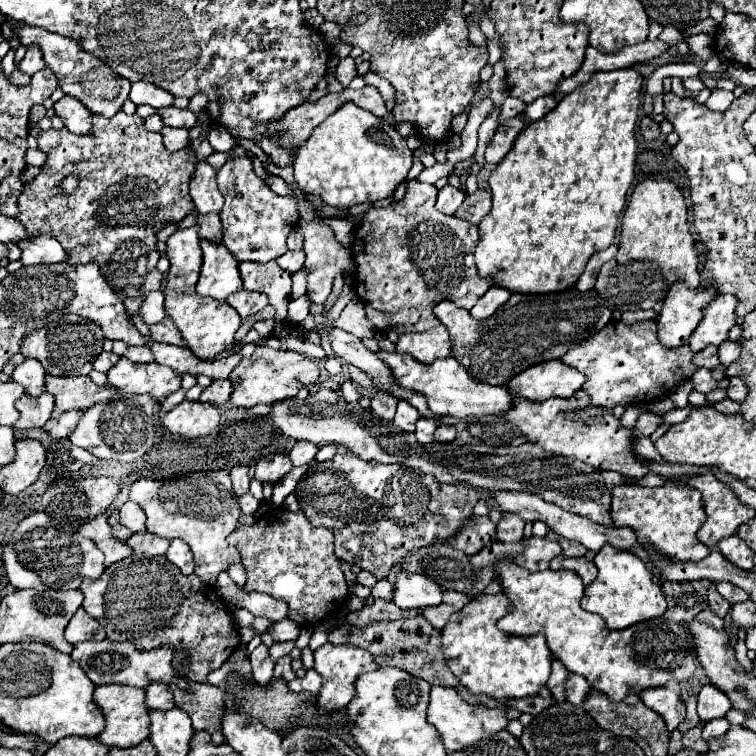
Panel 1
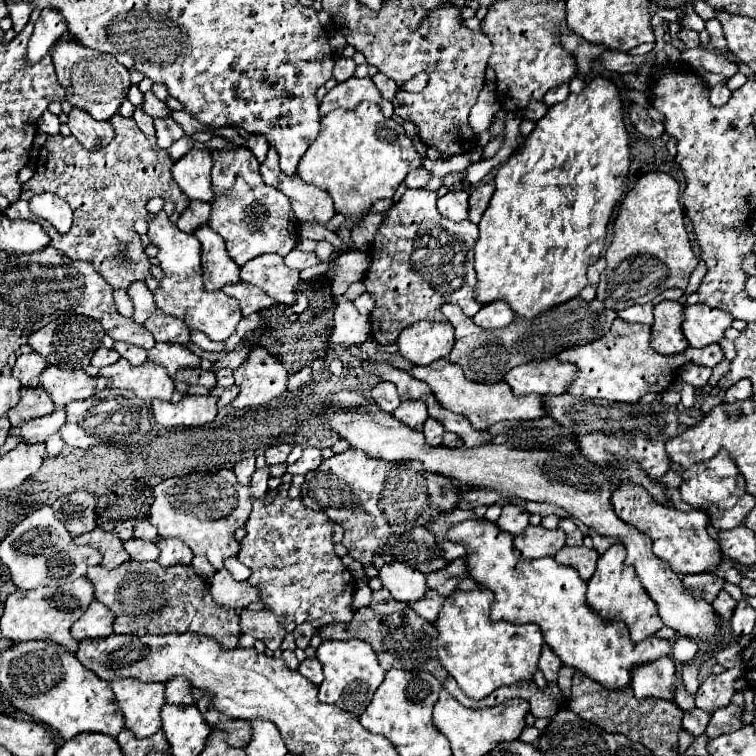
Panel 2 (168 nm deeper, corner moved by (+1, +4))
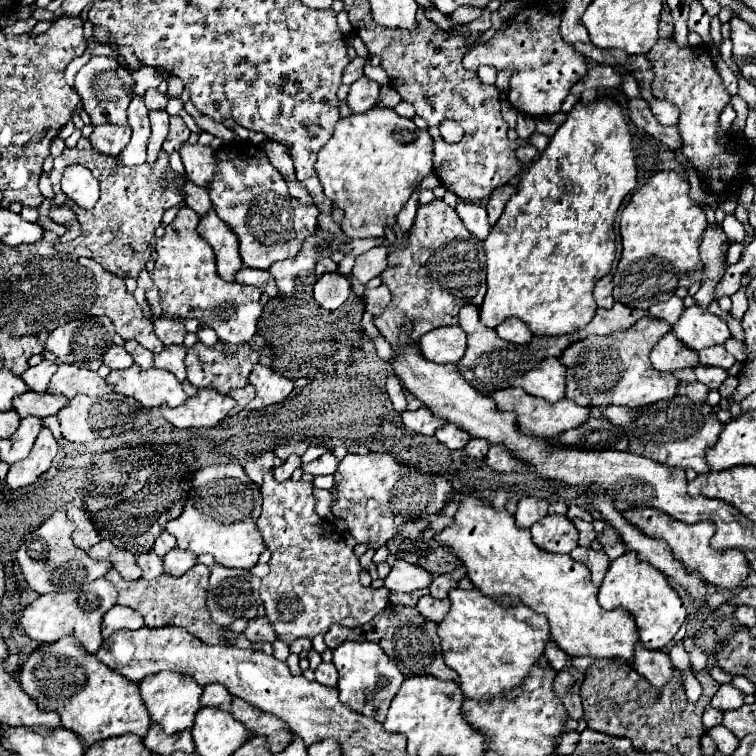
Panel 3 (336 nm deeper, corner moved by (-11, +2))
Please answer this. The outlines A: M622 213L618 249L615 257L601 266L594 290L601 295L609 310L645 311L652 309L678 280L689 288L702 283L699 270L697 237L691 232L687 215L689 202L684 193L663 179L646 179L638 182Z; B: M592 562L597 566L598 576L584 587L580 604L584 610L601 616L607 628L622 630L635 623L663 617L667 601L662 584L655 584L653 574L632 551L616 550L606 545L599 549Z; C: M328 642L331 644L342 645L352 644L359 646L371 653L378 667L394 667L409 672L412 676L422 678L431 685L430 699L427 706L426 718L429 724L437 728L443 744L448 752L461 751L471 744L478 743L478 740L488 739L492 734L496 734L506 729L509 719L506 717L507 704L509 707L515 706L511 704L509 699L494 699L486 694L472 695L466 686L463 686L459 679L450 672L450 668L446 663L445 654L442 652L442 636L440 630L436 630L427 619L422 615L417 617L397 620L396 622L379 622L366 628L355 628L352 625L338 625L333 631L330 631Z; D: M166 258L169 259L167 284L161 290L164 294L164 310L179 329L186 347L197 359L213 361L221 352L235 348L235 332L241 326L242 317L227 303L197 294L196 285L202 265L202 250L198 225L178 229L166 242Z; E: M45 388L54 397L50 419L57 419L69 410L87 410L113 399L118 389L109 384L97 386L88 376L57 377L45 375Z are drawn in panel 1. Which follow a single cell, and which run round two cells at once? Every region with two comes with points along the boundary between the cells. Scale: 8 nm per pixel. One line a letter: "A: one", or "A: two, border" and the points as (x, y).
A: one
B: one
C: two, border (432, 687), (435, 684), (453, 687), (468, 703), (506, 707)
D: one
E: one

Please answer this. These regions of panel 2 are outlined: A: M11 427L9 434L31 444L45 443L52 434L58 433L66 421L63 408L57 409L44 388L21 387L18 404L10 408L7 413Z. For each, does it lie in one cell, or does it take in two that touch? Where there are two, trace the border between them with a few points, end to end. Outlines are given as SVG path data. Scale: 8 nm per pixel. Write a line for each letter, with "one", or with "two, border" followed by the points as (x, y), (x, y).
A: two, border (56, 409), (45, 415), (37, 416), (11, 426)

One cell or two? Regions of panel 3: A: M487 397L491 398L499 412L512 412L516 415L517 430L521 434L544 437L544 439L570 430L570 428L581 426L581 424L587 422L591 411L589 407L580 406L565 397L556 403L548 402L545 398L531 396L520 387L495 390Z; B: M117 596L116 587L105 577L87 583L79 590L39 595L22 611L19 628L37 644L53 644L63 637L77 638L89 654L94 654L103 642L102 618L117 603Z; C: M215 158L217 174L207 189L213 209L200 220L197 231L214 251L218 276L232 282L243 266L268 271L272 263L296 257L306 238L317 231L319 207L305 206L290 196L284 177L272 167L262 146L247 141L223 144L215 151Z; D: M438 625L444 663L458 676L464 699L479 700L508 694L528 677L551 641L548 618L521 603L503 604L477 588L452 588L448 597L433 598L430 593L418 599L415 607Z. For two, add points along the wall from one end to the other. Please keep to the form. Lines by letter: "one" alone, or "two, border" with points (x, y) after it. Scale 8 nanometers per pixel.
A: one
B: one
C: two, border (213, 208), (217, 217), (236, 236), (238, 252), (243, 265)
D: two, border (448, 597), (450, 602), (449, 610), (436, 624)

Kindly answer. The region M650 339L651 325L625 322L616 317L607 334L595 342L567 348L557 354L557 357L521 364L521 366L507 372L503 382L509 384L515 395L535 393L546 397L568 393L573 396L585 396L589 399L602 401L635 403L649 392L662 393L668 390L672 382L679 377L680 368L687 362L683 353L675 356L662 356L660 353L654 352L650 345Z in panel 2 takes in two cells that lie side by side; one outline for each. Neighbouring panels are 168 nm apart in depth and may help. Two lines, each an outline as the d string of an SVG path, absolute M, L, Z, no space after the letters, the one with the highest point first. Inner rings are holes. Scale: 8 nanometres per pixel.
M616 317L607 334L595 342L563 350L557 354L558 360L569 362L577 369L577 377L568 386L566 393L602 401L635 403L649 392L662 393L668 390L672 382L679 377L679 370L687 362L687 359L683 353L675 356L662 356L660 353L654 352L650 345L650 339L651 325L625 322Z
M552 357L512 368L503 382L509 384L515 395L535 393L546 397L565 394L576 377L576 366Z

